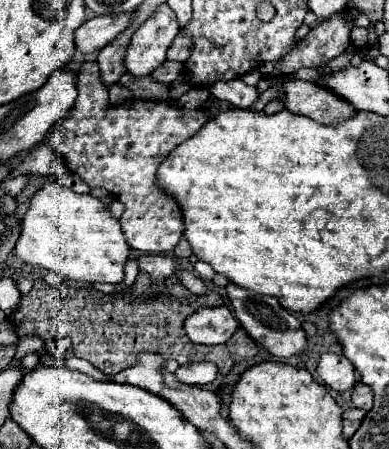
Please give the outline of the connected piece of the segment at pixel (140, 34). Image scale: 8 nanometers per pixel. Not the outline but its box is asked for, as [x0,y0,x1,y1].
[125,3,179,77]

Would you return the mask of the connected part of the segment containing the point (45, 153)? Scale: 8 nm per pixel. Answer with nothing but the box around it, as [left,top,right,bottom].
[11,145,67,177]

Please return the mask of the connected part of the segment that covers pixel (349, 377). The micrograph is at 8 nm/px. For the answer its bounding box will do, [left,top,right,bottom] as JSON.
[317,353,355,391]

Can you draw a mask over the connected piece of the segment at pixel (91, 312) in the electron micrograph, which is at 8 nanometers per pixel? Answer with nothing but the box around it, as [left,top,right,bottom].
[9,271,259,377]

